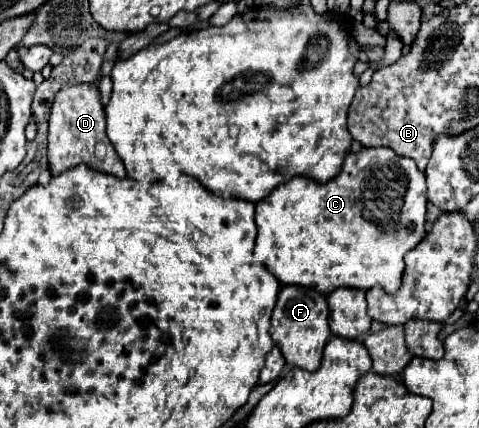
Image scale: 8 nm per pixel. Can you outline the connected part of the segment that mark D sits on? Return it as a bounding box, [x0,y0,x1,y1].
[48,83,124,177]

